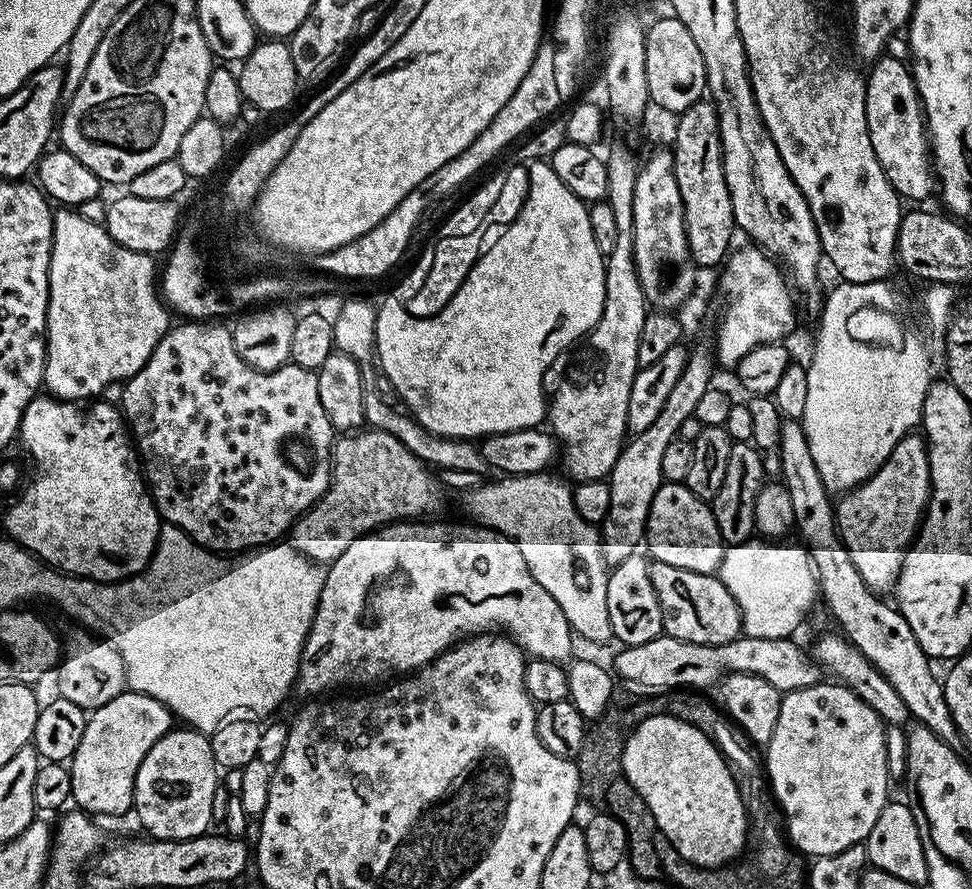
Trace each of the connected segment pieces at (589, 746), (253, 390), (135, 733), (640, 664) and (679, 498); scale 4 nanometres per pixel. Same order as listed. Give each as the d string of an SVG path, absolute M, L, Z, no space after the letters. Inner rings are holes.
M659 695L645 696L648 696L645 700L636 700L625 708L609 707L608 711L587 729L582 750L574 761L580 779L580 795L585 801L587 799L596 800L596 802L603 801L610 782L621 775L620 759L624 753L624 744L628 741L629 732L646 718L657 715L661 711L662 700L660 704L659 698L656 697Z
M180 322L180 325L169 327L168 332L158 342L154 354L123 385L124 401L122 411L124 419L130 429L130 435L138 449L138 455L142 461L142 471L146 477L147 487L152 494L152 501L156 503L156 511L160 514L160 519L164 524L173 524L175 528L181 528L195 544L202 548L207 548L213 554L244 554L249 550L255 550L261 546L267 546L273 542L279 541L280 536L289 531L296 519L303 512L309 512L315 504L322 498L322 494L328 489L328 484L332 481L332 465L324 462L319 464L321 458L327 457L331 453L333 444L318 444L322 442L322 433L324 428L333 428L330 418L326 416L326 411L322 408L322 403L318 396L318 378L317 373L310 368L303 368L291 362L284 364L278 370L273 372L259 372L254 370L240 357L238 350L234 350L231 331L227 327L223 328L220 322ZM268 420L294 420L296 424L310 424L310 426L298 426L296 432L312 432L316 446L310 446L310 458L313 461L308 468L308 476L304 476L304 468L300 470L302 474L296 474L288 468L288 442L280 434L266 434L268 430L262 428L262 422Z
M127 690L104 706L90 712L82 742L70 761L72 800L77 809L93 817L120 816L133 807L132 795L142 758L174 727L172 711L162 702L141 692Z
M661 634L650 642L621 647L614 672L619 679L621 676L632 684L648 688L644 690L708 688L711 684L712 687L719 685L729 672L741 672L766 678L770 686L783 694L809 688L822 680L820 665L794 641L792 638L754 638L741 634L725 644L695 644Z
M685 483L660 485L654 502L650 502L646 533L646 552L653 561L710 576L719 573L725 547L711 503L699 500Z

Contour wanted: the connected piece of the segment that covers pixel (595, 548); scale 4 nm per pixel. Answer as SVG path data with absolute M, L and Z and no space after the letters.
M544 472L505 475L493 484L480 483L463 493L464 508L477 525L508 536L522 550L530 574L562 606L573 633L584 640L613 639L610 610L606 610L609 569L602 558L600 533L574 510L572 488Z

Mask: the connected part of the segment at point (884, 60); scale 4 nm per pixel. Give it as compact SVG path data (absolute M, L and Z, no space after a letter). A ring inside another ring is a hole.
M885 54L871 61L869 72L866 72L864 93L866 94L866 122L870 130L870 146L874 146L874 154L878 154L878 166L886 174L890 186L905 201L924 200L934 188L934 168L930 163L930 141L926 127L924 107L920 105L920 95L916 92L916 84L912 81L912 70L896 56Z

